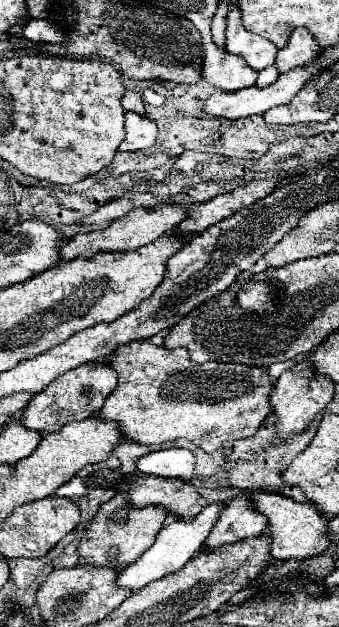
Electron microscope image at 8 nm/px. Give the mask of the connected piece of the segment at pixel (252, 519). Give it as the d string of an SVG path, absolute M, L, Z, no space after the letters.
M233 497L235 501L229 501L225 511L221 513L219 521L215 523L205 547L217 549L221 545L229 545L247 537L257 537L267 533L269 521L257 513L245 497Z

